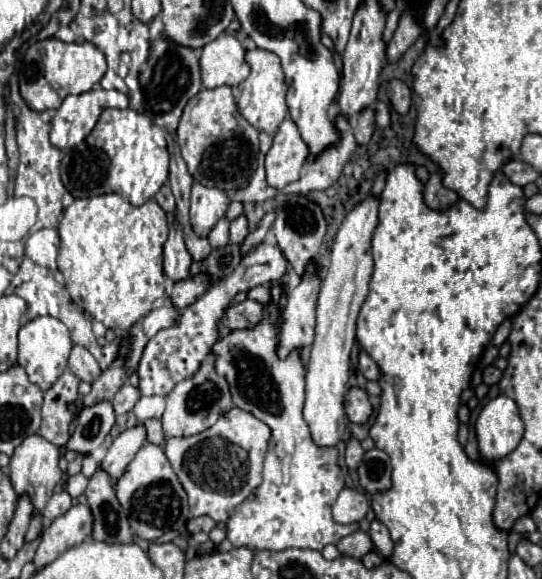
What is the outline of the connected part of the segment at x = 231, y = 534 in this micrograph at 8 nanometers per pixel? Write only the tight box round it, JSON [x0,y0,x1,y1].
[213,282,359,550]

